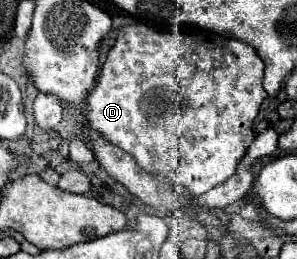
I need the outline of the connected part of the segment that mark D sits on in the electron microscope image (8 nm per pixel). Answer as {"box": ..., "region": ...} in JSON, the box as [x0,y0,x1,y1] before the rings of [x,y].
{"box":[88,23,266,197],"region":[[[142,23],[126,25],[118,31],[98,85],[88,95],[88,121],[108,141],[128,151],[142,169],[156,177],[162,175],[168,183],[178,183],[198,197],[236,173],[236,163],[256,137],[252,125],[266,99],[262,79],[264,63],[248,43],[210,31],[187,34],[160,32]]]}

